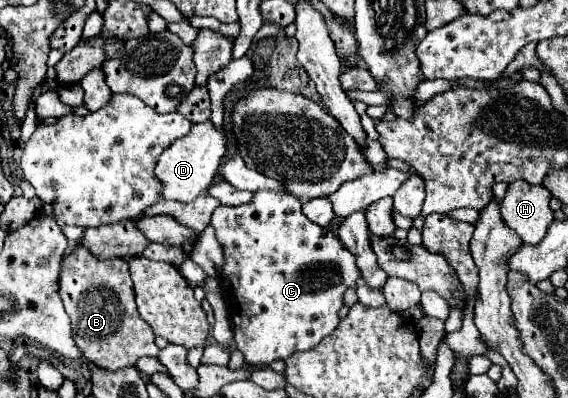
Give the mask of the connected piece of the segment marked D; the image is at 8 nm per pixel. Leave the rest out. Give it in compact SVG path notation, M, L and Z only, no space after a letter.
M203 122L203 124L195 124L189 132L189 136L183 136L179 140L175 140L161 156L159 162L155 166L155 176L161 182L161 198L163 200L177 200L177 202L191 202L195 200L199 194L203 194L215 174L217 168L221 166L221 160L225 158L225 144L227 144L227 136L223 128L215 128L211 122Z

